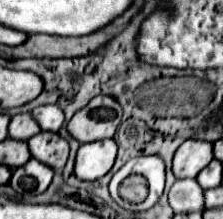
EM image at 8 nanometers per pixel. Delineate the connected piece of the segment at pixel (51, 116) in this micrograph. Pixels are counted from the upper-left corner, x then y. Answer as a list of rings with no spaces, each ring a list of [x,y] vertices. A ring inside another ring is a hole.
[[[43,105],[43,107],[33,109],[31,113],[33,113],[35,121],[41,125],[43,131],[53,131],[55,133],[65,123],[65,115],[57,105]]]

